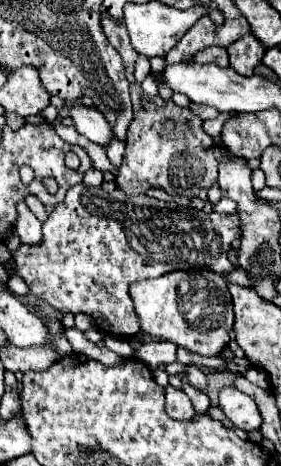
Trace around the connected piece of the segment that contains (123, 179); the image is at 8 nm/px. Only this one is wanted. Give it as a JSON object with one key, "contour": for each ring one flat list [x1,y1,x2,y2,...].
{"contour":[[108,16,102,18,102,28,108,42,118,50,124,60,126,78,130,82,134,120,128,128,126,152,122,166,118,168,116,186,126,194,146,194,150,188,162,188,168,194,194,198,202,188,216,184,218,162,212,152,212,138,202,130,202,118,190,108,180,108,172,100,162,100,160,96,148,96,142,92,140,84,134,80,134,62,138,54,130,46,126,26]]}

